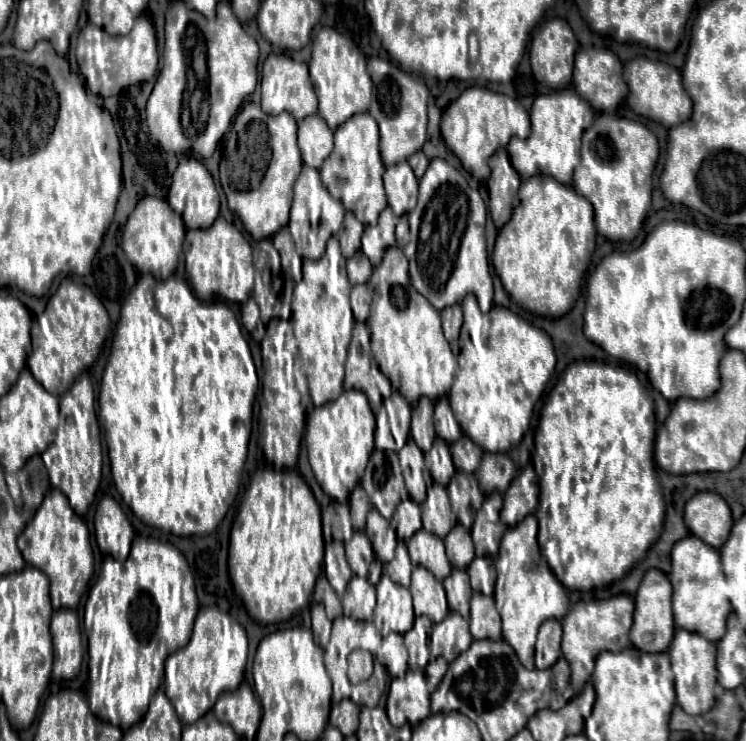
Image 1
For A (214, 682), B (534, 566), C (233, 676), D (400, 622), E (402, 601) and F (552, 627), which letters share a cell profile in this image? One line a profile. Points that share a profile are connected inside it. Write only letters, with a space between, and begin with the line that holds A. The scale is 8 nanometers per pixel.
A C
B
D E
F

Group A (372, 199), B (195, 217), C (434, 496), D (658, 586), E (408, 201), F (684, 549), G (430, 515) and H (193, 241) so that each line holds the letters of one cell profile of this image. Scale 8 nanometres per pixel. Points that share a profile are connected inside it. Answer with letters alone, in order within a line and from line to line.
A
B
C G
D
E
F
H

